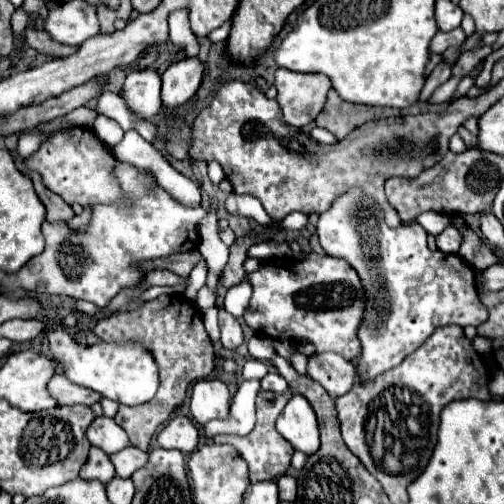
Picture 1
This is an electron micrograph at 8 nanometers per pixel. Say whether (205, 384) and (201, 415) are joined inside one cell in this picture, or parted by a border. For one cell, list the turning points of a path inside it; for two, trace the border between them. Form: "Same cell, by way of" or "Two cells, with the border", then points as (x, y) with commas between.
Same cell, by way of (209, 400)

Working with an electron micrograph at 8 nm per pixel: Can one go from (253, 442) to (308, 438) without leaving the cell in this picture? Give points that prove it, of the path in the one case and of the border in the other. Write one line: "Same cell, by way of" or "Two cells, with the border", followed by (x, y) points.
Two cells, with the border (293, 393), (292, 398), (286, 403), (284, 410), (276, 421), (276, 429), (278, 433), (282, 434), (282, 437), (285, 437), (293, 445), (295, 450)

